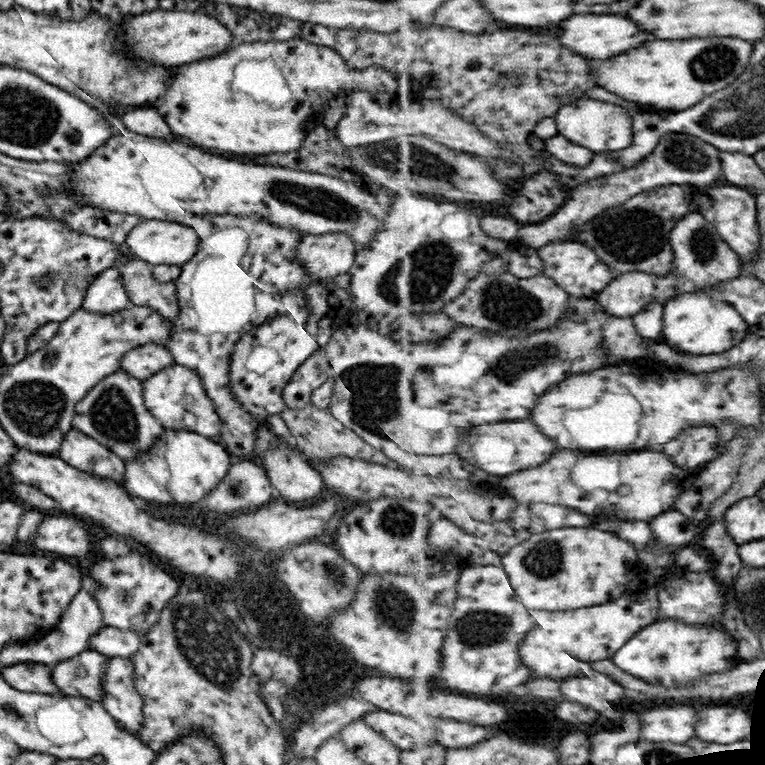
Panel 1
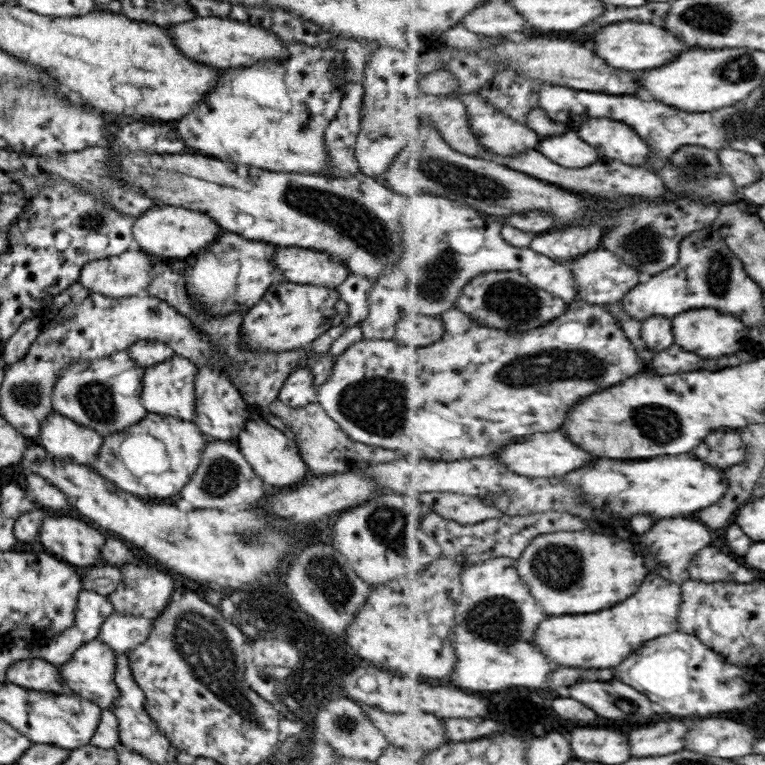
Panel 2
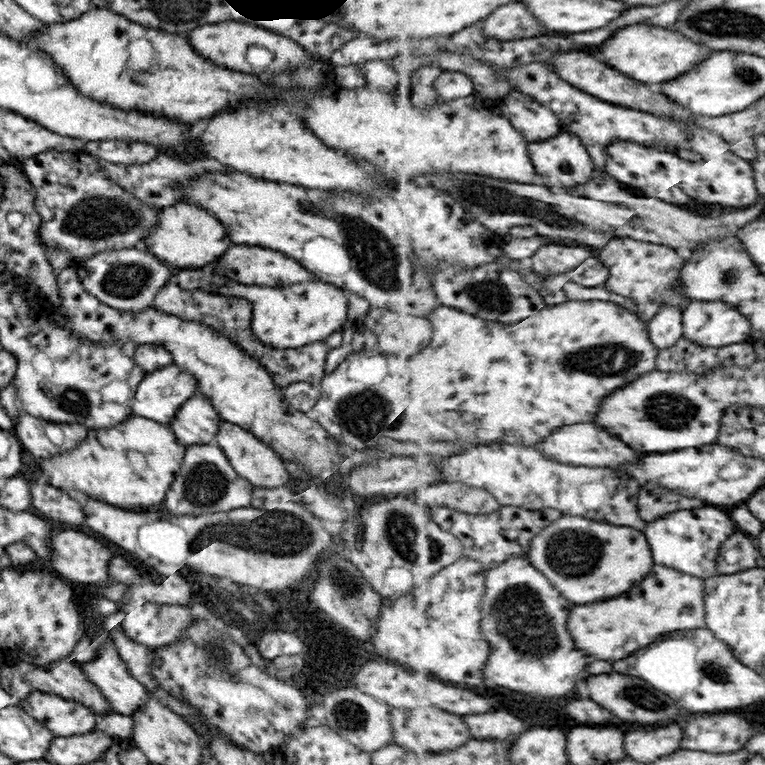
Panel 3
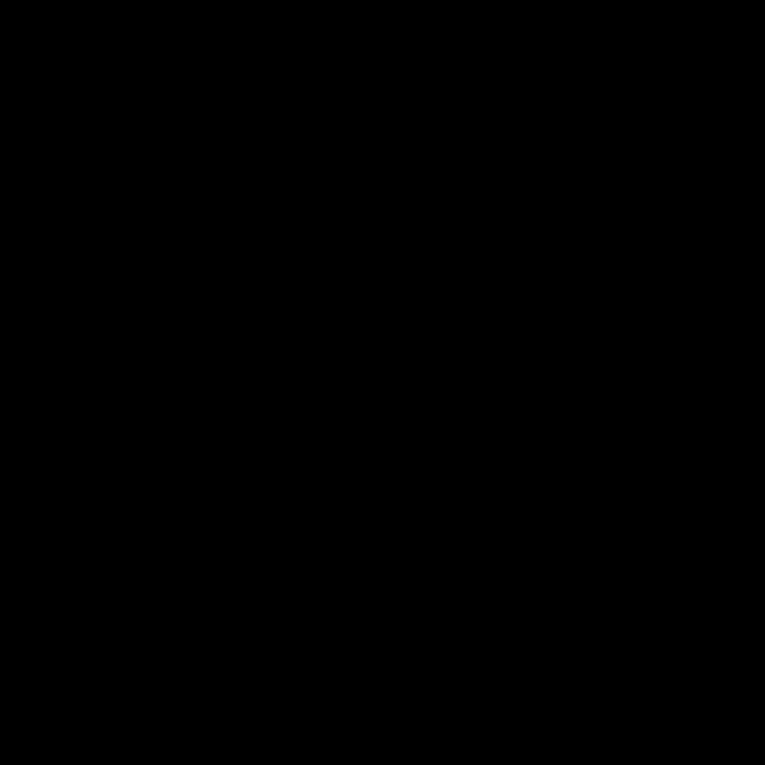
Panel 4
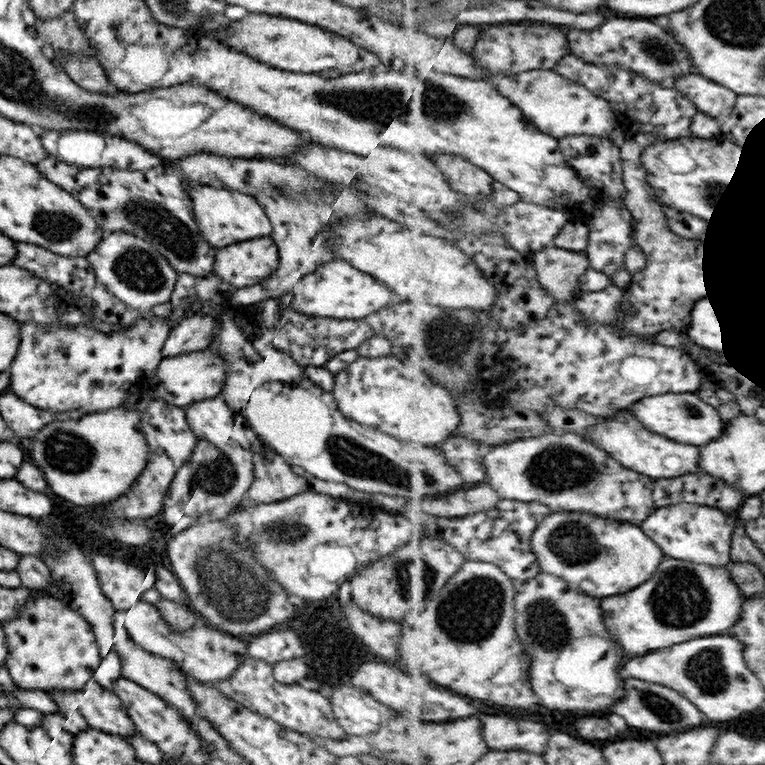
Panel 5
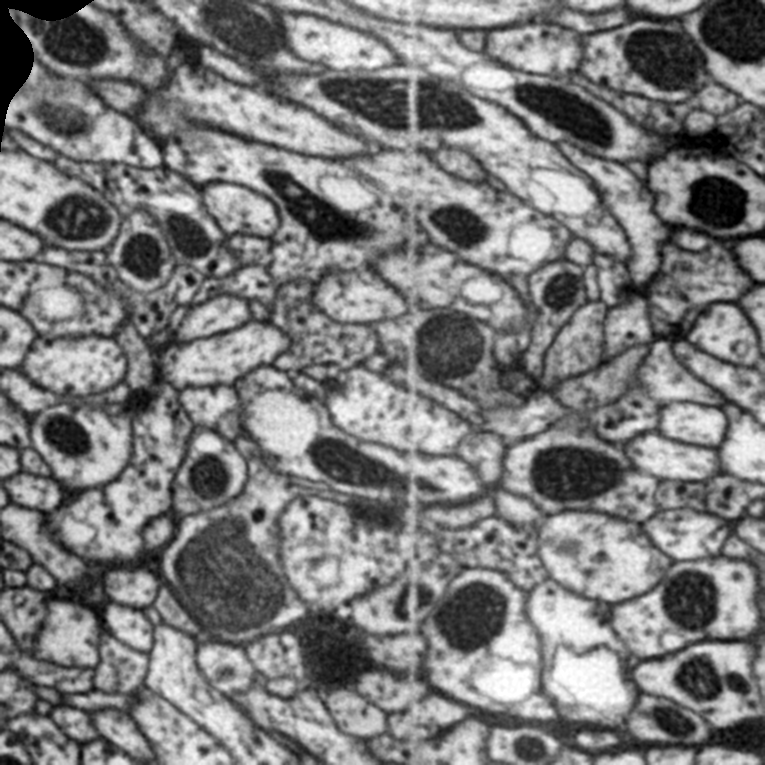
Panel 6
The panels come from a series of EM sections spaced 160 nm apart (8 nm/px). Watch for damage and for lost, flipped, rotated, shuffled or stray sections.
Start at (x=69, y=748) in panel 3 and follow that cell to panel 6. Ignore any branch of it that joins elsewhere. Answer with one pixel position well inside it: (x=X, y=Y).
(x=104, y=764)

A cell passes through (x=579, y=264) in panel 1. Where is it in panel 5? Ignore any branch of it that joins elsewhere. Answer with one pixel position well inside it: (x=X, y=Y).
(x=680, y=272)

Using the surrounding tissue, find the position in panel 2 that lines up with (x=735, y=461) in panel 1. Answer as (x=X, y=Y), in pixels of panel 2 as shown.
(x=743, y=470)

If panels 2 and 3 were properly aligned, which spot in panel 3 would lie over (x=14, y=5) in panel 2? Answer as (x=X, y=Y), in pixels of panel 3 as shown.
(x=5, y=12)

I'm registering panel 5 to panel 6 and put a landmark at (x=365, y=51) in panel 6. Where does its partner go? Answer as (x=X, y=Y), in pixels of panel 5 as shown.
(x=361, y=58)

